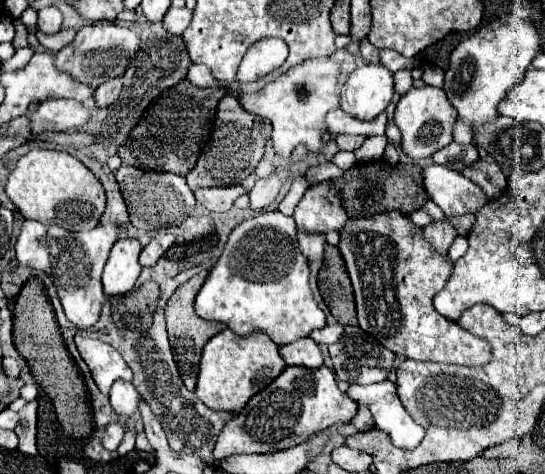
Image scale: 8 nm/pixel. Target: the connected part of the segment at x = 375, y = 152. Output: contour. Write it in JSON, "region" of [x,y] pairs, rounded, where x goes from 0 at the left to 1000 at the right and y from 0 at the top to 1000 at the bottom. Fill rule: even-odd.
{"region":[[[686,287],[686,291],[672,291],[672,300],[668,300],[668,304],[661,308],[661,316],[657,316],[657,321],[650,321],[650,325],[653,325],[657,342],[679,342],[679,338],[694,338],[694,333],[701,333],[708,304],[712,304],[708,287]]]}

